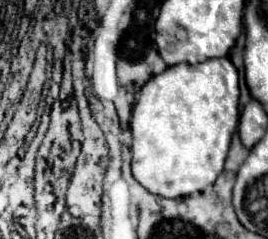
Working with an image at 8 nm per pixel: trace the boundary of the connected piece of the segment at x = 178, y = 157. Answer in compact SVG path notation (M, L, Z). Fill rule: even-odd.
M228 57L188 65L178 63L154 75L134 105L132 175L154 195L186 197L212 185L224 169L232 133L238 125L239 74Z

